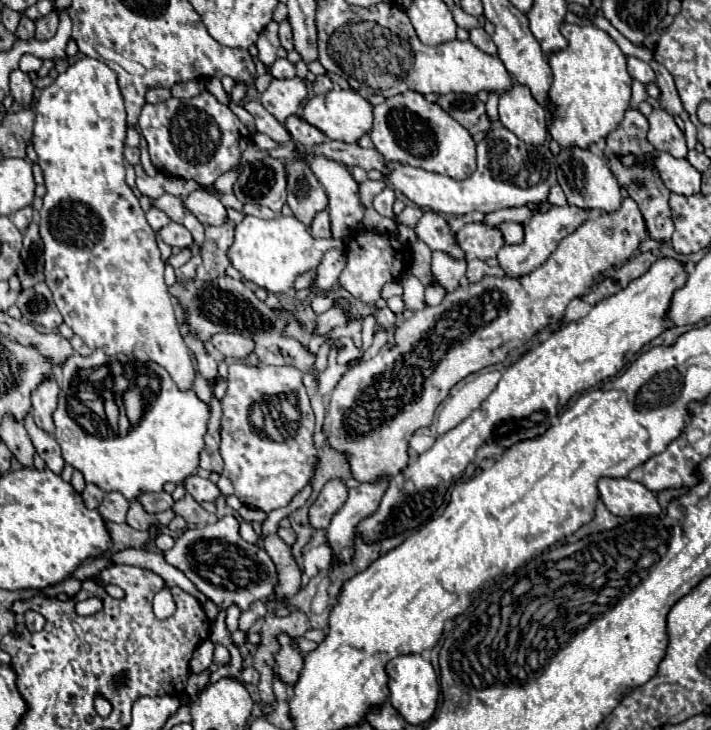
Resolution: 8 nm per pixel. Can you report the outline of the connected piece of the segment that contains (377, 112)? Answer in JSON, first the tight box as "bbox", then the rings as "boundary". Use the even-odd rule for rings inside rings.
{"bbox":[371,91,475,181],"boundary":[[[405,91],[403,95],[389,97],[385,103],[373,107],[375,123],[371,129],[371,139],[375,149],[387,159],[405,163],[417,169],[435,171],[457,181],[467,179],[475,171],[475,141],[469,131],[463,129],[451,115],[447,115],[439,105],[429,103],[417,91]]]}

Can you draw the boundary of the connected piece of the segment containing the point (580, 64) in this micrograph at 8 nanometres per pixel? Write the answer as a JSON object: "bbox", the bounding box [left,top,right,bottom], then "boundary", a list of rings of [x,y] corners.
{"bbox":[549,23,633,147],"boundary":[[[563,23],[561,33],[569,41],[569,45],[567,45],[567,49],[555,51],[549,55],[549,65],[553,71],[553,85],[551,85],[549,95],[551,95],[551,103],[555,105],[549,135],[555,141],[559,141],[561,147],[573,147],[573,145],[589,147],[593,143],[603,141],[621,123],[625,111],[629,109],[633,79],[627,73],[627,57],[617,47],[617,43],[599,27],[595,27],[591,23],[585,23],[585,25]]]}

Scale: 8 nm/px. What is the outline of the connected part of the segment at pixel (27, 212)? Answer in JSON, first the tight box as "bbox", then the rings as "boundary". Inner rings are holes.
{"bbox":[11,207,33,233],"boundary":[[[25,207],[25,209],[17,211],[11,219],[13,219],[15,227],[17,227],[21,233],[25,233],[27,225],[29,225],[29,223],[31,223],[31,219],[33,219],[33,209],[31,209],[31,207]]]}

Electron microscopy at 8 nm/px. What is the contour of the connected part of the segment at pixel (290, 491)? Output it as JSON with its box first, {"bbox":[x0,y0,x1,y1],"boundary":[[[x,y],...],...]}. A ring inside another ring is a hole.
{"bbox":[221,363,317,513],"boundary":[[[233,363],[229,365],[229,387],[225,391],[225,397],[221,399],[223,405],[223,417],[221,417],[221,457],[225,461],[223,475],[233,483],[235,497],[249,505],[257,507],[265,513],[271,513],[273,509],[287,507],[291,499],[309,483],[309,477],[313,473],[317,449],[313,445],[313,429],[315,429],[315,415],[309,405],[309,395],[303,385],[303,371],[297,367],[273,366],[273,365],[243,365]],[[253,405],[259,405],[265,415],[265,427],[257,429],[251,423],[251,409]]]}

